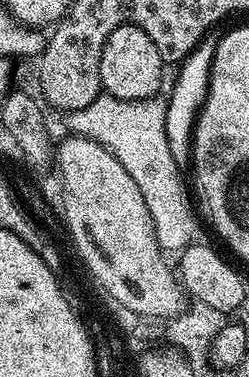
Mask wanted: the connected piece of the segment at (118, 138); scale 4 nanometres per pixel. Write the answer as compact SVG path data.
M101 92L94 103L76 109L67 116L69 132L79 137L88 137L106 147L122 163L138 189L152 216L152 222L160 226L160 233L176 233L176 245L184 250L197 240L196 213L184 190L183 174L170 155L166 139L167 107L159 96L146 100L122 100Z

